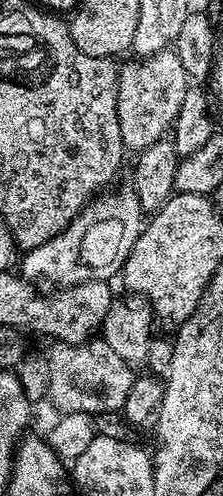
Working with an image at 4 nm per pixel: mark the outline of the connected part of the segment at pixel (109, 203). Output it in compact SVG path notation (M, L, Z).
M111 193L89 201L70 226L70 232L78 237L79 258L90 270L106 267L107 264L113 265L118 271L123 270L126 259L146 224L146 213L140 208L135 193Z

